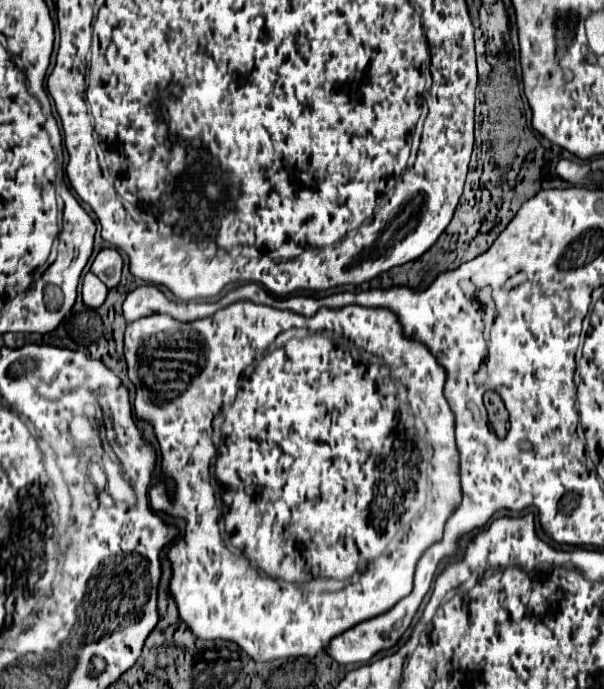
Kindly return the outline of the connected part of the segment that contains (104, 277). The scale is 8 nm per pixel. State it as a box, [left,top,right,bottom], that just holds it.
[90,249,122,289]

